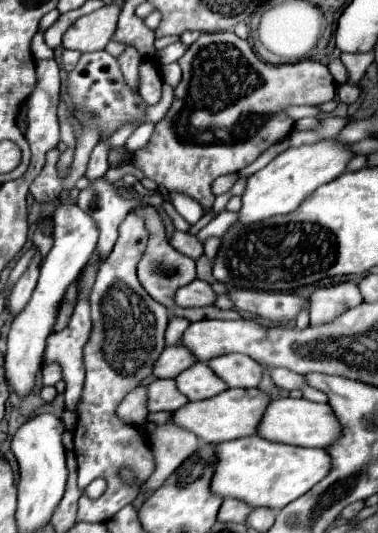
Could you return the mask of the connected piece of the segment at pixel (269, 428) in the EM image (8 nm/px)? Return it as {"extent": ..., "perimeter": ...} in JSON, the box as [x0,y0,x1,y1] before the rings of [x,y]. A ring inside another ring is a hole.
{"extent":[257,397,341,447],"perimeter":[[[285,397],[285,399],[275,399],[273,403],[269,403],[257,433],[269,441],[287,443],[287,445],[329,447],[341,437],[341,423],[329,405],[313,403],[309,399]]]}

